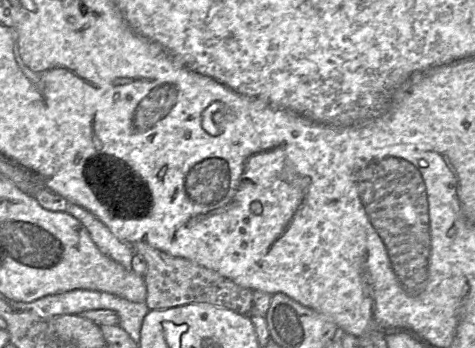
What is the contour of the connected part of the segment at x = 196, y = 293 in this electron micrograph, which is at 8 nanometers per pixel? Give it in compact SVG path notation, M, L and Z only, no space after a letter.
M143 241L130 244L134 253L143 257L147 264L143 276L147 295L145 303L150 310L164 310L187 304L209 304L246 315L253 306L253 291L237 285L217 272L188 259L164 253Z

